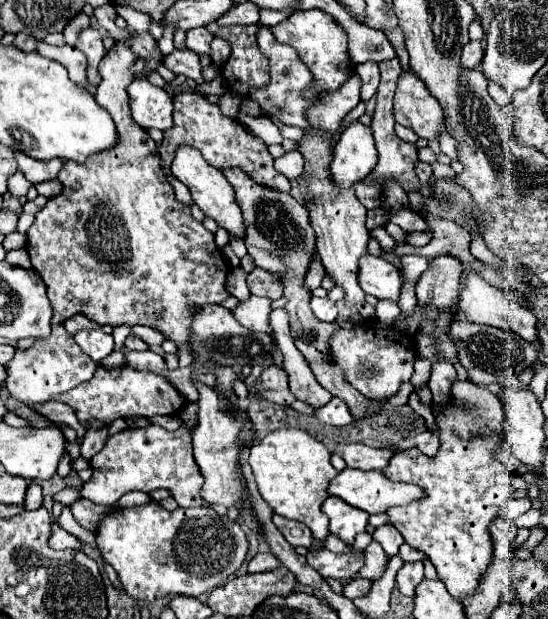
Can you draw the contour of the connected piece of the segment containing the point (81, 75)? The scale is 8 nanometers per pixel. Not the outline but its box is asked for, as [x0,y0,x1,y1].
[37,41,89,89]

